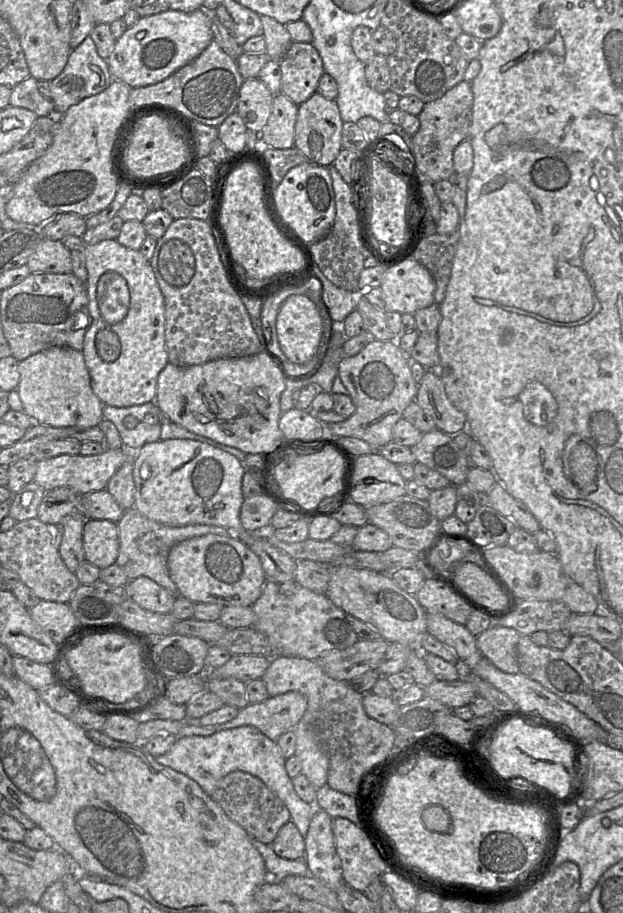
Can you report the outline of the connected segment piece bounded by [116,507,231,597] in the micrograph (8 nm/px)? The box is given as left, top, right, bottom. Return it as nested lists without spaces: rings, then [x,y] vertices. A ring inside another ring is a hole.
[[[135,507],[125,510],[117,522],[119,532],[119,553],[116,564],[120,566],[128,577],[133,580],[139,576],[146,576],[173,595],[178,597],[179,590],[172,581],[167,559],[170,549],[177,543],[206,534],[229,535],[231,531],[226,528],[205,524],[190,524],[184,526],[166,526],[143,516]]]

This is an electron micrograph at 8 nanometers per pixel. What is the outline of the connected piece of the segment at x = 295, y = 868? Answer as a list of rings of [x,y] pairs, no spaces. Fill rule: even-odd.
[[[254,838],[252,842],[264,859],[270,880],[279,881],[288,875],[310,876],[305,851],[304,859],[289,860],[279,857],[273,850],[272,844],[265,844]]]

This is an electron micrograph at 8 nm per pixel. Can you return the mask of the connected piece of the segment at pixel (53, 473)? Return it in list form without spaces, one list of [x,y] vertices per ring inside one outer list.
[[[105,449],[97,455],[84,456],[59,455],[53,458],[36,462],[36,471],[33,482],[38,484],[46,492],[55,488],[66,487],[80,495],[86,495],[92,491],[106,489],[108,481],[121,467],[127,459],[127,450],[123,449]]]

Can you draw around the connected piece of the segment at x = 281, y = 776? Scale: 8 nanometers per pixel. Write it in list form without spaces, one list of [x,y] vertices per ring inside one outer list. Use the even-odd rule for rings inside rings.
[[[245,725],[221,730],[210,736],[180,736],[173,747],[167,753],[157,756],[156,760],[196,781],[209,796],[220,780],[230,772],[240,770],[258,777],[285,804],[291,821],[303,837],[306,836],[310,821],[316,813],[315,804],[309,804],[297,795],[285,768],[286,759],[277,743],[255,726]]]

